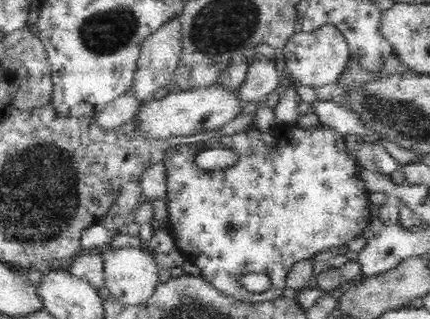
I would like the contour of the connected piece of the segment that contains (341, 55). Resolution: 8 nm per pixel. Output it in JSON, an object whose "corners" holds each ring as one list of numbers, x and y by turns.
{"corners":[[332,25,320,27,311,33,299,29,287,42,283,48,286,71,290,75,290,80,299,81,304,87,336,84,346,71,348,62,352,60,350,44,345,40,342,31]]}

